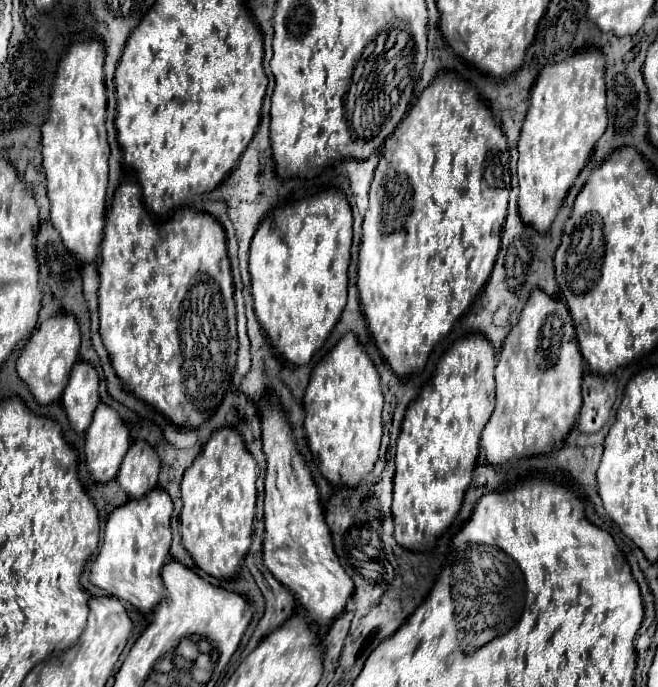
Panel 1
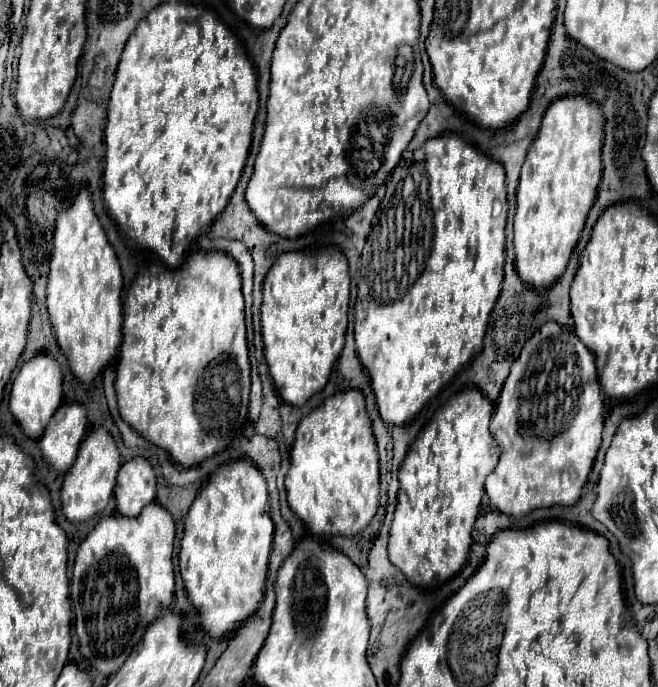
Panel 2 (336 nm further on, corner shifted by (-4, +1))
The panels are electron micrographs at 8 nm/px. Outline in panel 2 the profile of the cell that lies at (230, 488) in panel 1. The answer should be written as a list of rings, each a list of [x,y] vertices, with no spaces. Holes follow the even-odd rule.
[[[239,458],[221,464],[193,500],[185,518],[179,566],[187,596],[201,612],[201,626],[221,638],[237,630],[263,598],[273,520],[267,512],[267,480],[259,466]]]

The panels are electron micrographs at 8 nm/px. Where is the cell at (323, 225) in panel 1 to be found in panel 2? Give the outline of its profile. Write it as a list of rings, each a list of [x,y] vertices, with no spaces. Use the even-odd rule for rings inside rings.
[[[325,246],[317,252],[285,252],[271,266],[263,282],[263,304],[261,304],[261,332],[265,344],[265,360],[269,374],[283,402],[301,406],[315,392],[323,390],[329,380],[331,368],[339,358],[345,344],[349,310],[349,264],[345,254],[337,246]]]

